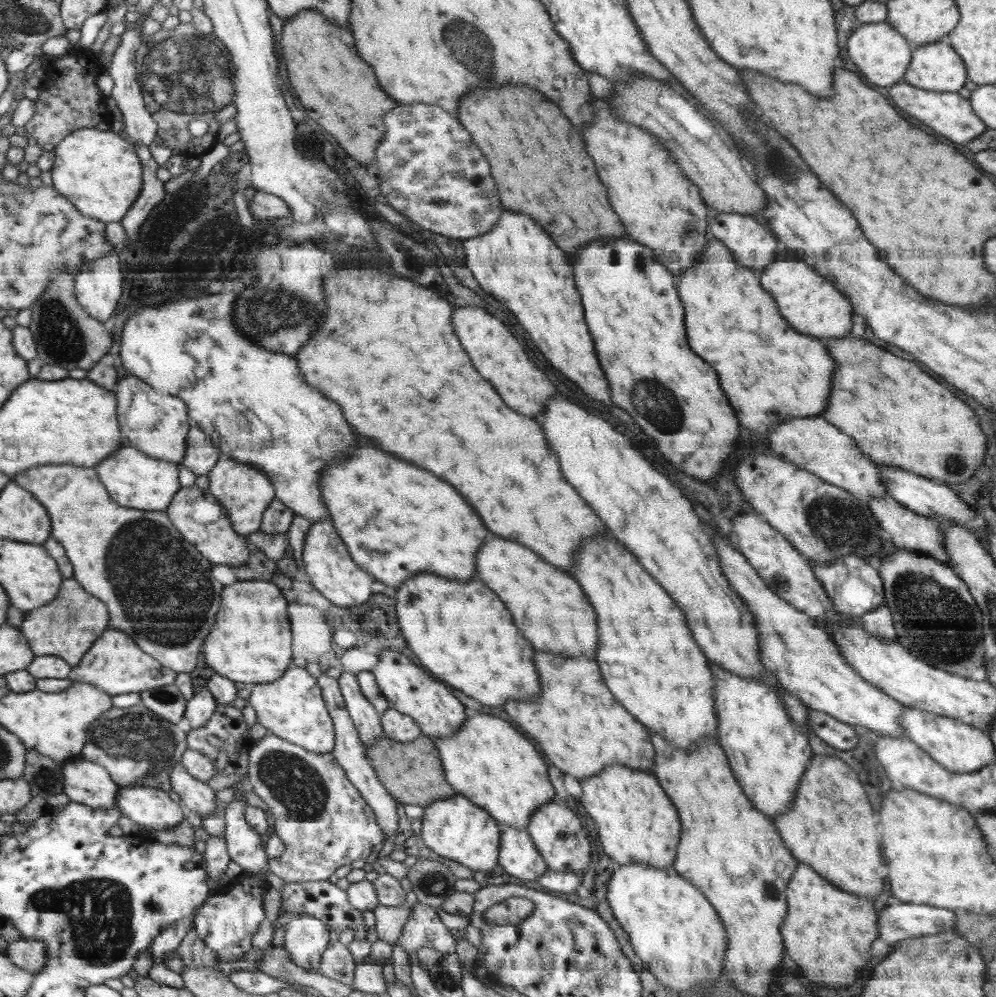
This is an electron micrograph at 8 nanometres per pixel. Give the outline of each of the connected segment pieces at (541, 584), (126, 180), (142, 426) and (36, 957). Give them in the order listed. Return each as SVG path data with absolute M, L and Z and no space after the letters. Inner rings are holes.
M500 536L484 544L480 558L476 558L476 570L478 578L488 582L488 586L508 602L508 610L516 614L516 624L524 638L528 638L536 650L548 650L566 658L594 658L599 648L596 614L588 598L580 592L578 582L566 572L544 562L540 556L534 556L526 546L508 542Z
M84 128L70 133L55 146L56 159L50 171L53 186L60 194L66 195L74 205L90 218L104 222L121 222L128 210L135 204L143 190L143 163L135 150L134 143L122 140L114 132L102 132L102 128Z
M132 374L123 376L123 379L117 382L116 394L119 395L120 427L129 440L128 444L152 458L180 463L186 456L187 434L190 428L184 399L151 387Z
M36 939L9 942L4 953L22 970L38 972L47 961L46 945Z

